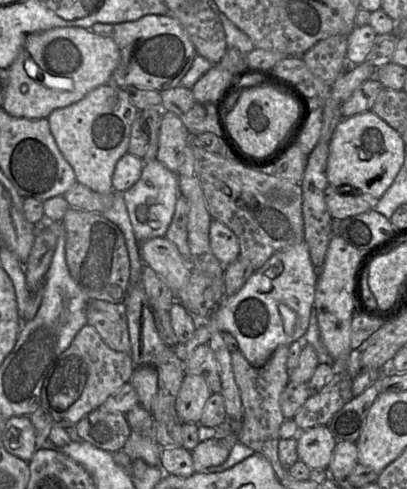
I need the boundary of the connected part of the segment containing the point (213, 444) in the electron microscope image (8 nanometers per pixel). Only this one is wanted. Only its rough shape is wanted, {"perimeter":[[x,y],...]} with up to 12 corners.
{"perimeter":[[216,436],[191,451],[194,472],[223,463],[237,441]]}

